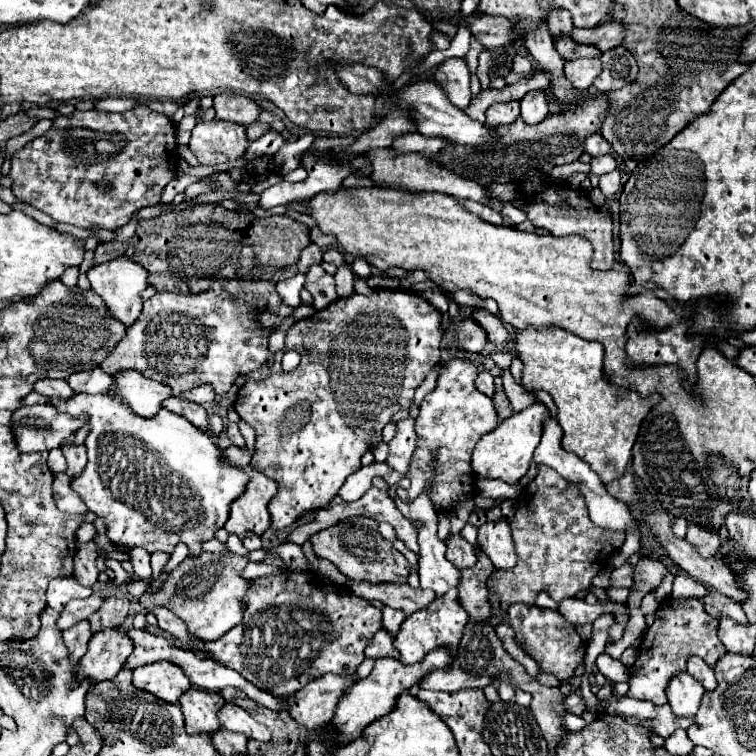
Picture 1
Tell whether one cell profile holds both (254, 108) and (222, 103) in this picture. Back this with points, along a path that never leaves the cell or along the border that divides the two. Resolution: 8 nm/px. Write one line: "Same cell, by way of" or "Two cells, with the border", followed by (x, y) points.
Same cell, by way of (237, 102)

